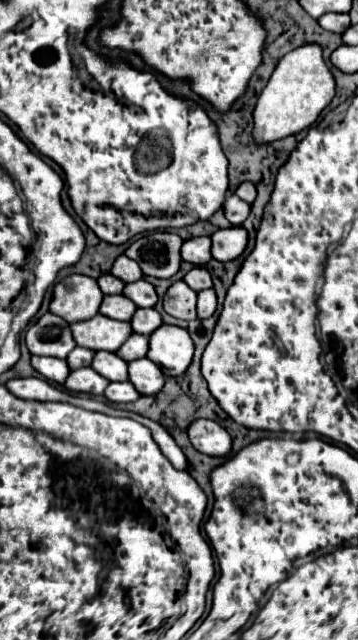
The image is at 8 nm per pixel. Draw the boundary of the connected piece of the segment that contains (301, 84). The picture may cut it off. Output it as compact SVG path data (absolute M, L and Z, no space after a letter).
M303 44L285 54L275 66L267 86L263 88L253 118L255 142L273 142L289 134L297 134L309 128L321 114L321 110L335 96L335 78L323 60L323 48L319 44Z

